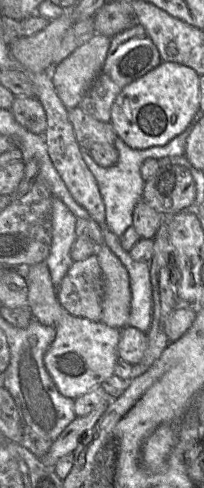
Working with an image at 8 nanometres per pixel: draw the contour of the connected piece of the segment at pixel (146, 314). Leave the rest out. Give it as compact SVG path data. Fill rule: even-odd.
M104 238L103 242L120 259L129 274L131 309L128 325L148 333L151 326L153 294L150 280L150 263L135 261L124 250L119 238Z

